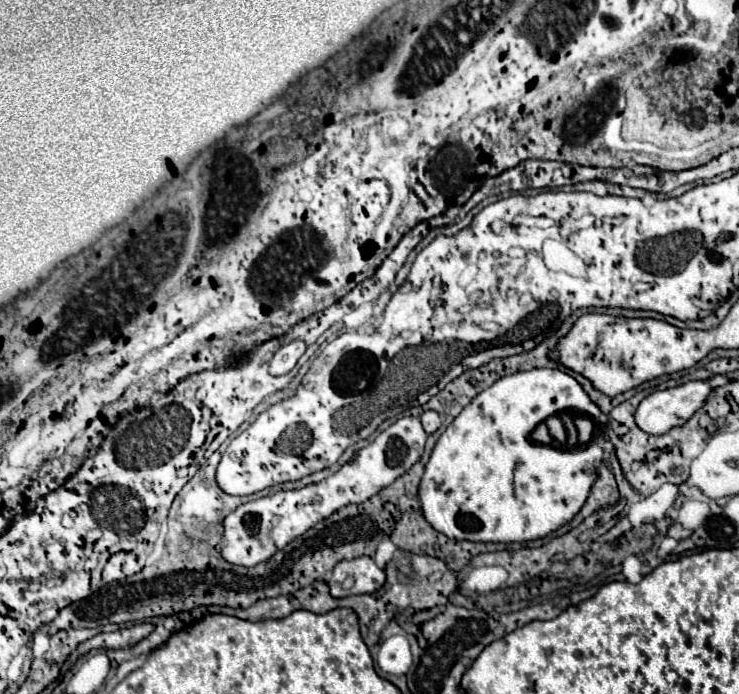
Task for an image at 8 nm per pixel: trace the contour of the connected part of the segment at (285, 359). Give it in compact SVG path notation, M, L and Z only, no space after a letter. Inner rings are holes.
M291 341L291 343L283 345L271 359L271 373L273 375L289 373L303 353L305 353L305 343L303 341Z

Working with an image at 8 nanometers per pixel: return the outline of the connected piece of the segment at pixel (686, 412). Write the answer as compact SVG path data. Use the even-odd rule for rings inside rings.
M689 381L679 387L655 391L639 403L635 423L645 433L663 435L671 427L683 425L695 413L695 409L703 407L709 395L711 387L707 381Z

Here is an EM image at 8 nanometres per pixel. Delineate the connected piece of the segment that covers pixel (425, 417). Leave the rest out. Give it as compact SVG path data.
M425 411L425 413L421 415L421 423L423 423L423 429L425 429L427 433L437 431L437 429L439 429L439 425L441 425L439 413L437 413L437 411Z

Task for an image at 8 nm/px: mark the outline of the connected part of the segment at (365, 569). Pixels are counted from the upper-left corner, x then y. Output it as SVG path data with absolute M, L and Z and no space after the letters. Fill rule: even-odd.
M357 557L351 561L339 561L333 569L333 579L329 581L333 597L349 597L361 593L375 593L385 583L385 571L377 567L371 557ZM353 577L355 583L351 589L345 589L345 579Z

